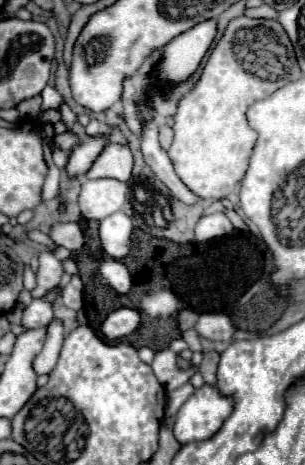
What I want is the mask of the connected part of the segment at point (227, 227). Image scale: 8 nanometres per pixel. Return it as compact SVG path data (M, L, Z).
M221 212L207 214L195 226L195 240L197 242L209 242L215 238L223 238L231 232L233 232L233 224L229 222L229 218L225 214L221 214Z

